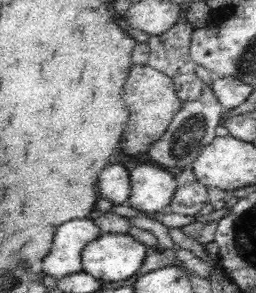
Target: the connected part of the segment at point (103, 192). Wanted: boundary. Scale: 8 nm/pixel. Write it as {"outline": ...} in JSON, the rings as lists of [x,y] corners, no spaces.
{"outline":[[[121,163],[110,164],[98,174],[98,190],[100,197],[122,204],[129,200],[131,180],[129,171]]]}

